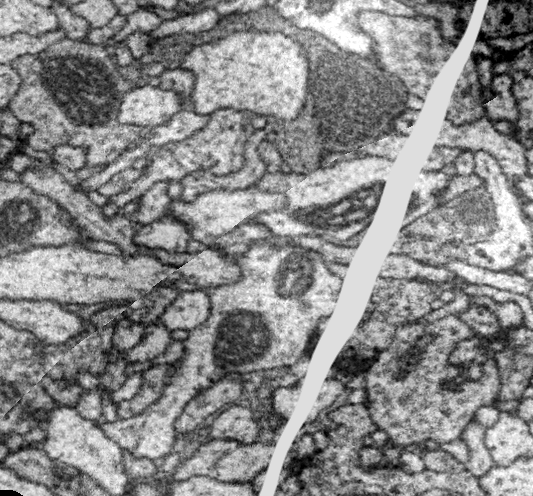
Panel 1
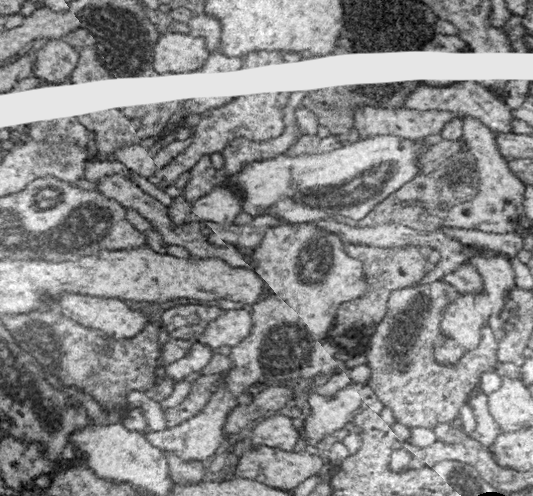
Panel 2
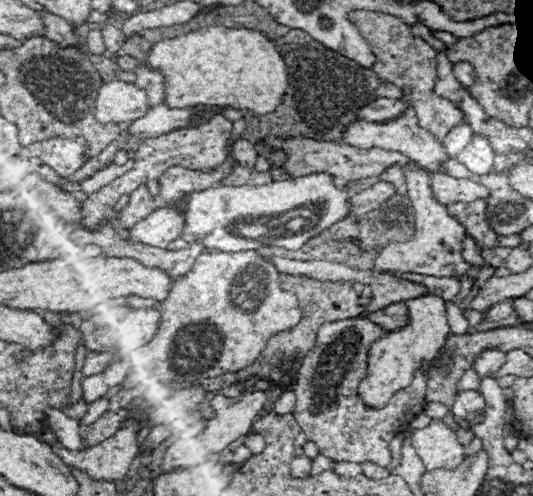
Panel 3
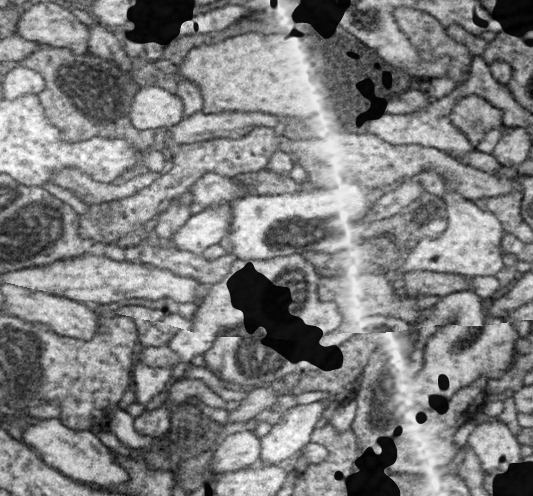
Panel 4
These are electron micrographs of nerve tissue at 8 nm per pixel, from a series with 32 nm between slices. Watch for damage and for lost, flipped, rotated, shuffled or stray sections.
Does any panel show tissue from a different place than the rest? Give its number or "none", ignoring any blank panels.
none

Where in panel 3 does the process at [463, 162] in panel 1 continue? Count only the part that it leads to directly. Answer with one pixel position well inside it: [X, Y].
[395, 174]

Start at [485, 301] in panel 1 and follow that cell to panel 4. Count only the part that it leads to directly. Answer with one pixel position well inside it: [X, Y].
[479, 340]

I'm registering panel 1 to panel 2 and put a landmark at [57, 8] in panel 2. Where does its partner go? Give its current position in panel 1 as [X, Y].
[6, 32]

